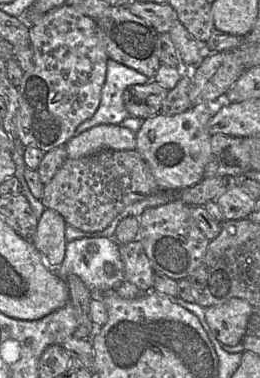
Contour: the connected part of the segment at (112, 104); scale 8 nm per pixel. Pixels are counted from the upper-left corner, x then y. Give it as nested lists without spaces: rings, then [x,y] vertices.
[[[109,59],[99,107],[89,120],[77,127],[74,136],[97,125],[121,125],[130,116],[123,101],[124,91],[130,86],[149,81],[148,77],[136,70]]]

